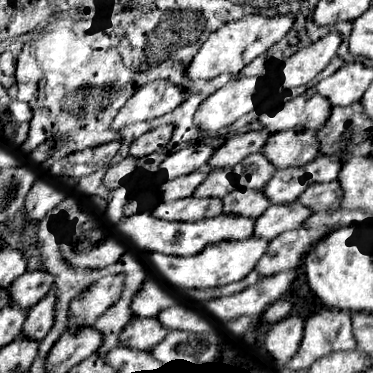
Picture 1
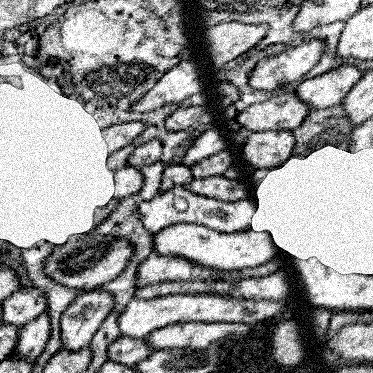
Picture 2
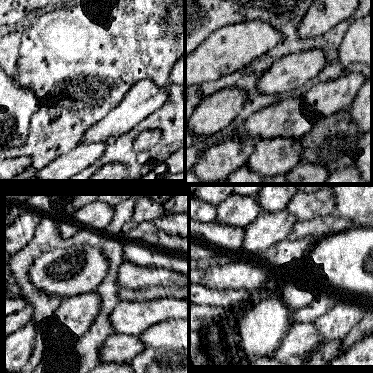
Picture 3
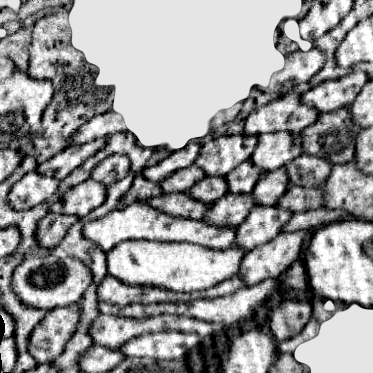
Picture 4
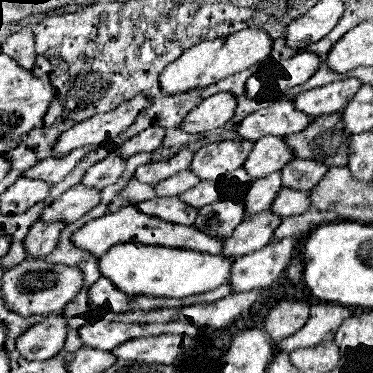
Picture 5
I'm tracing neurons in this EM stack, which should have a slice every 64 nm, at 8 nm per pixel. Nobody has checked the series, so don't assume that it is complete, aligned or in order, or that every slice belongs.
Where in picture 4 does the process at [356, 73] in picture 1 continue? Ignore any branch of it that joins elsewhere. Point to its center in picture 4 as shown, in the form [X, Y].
[328, 97]

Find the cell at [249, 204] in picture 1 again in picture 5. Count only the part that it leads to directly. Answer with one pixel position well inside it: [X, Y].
[220, 219]

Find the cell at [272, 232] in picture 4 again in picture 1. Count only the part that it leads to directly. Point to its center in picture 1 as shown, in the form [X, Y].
[276, 220]

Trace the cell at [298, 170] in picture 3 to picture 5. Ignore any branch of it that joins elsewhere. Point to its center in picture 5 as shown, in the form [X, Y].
[302, 175]

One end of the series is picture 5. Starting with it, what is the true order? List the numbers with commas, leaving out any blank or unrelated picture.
5, 4, 3, 2, 1

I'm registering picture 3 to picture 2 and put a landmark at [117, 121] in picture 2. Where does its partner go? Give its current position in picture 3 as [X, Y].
[89, 138]

